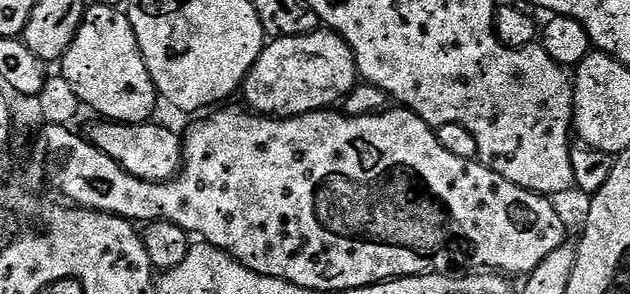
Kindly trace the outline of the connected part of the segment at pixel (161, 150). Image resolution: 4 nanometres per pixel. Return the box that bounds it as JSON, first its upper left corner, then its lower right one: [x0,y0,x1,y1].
[88,121,184,183]

